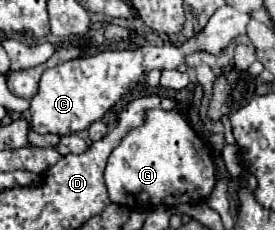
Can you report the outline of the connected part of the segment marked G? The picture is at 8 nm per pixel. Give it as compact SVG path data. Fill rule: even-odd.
M151 109L141 127L129 131L113 149L105 167L105 185L109 199L129 209L147 209L149 205L193 203L209 197L217 183L209 147L195 135L179 111Z

